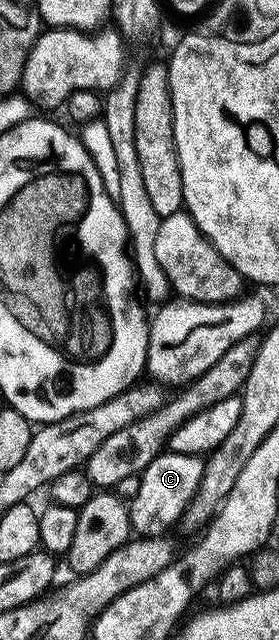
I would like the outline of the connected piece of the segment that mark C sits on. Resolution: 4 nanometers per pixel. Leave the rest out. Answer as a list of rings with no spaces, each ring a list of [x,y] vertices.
[[[166,450],[157,455],[151,465],[142,471],[136,480],[137,492],[133,500],[128,500],[129,525],[132,534],[137,537],[161,537],[169,526],[176,524],[187,505],[195,497],[195,489],[199,489],[199,481],[205,468],[202,456],[184,455]]]

